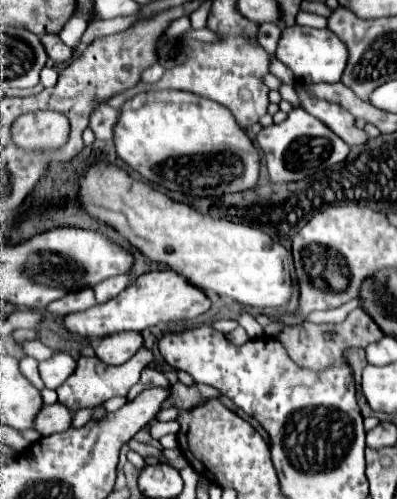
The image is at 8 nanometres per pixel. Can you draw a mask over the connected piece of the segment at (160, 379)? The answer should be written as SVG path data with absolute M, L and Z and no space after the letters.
M144 367L140 381L128 391L128 399L134 399L138 393L142 393L144 389L150 389L150 387L154 387L154 385L166 387L166 385L170 385L170 383L168 383L168 379L166 379L158 369L154 369L154 367Z

